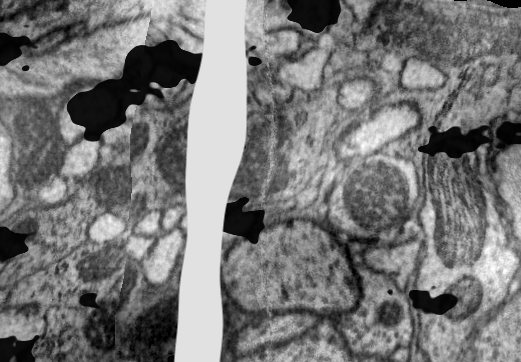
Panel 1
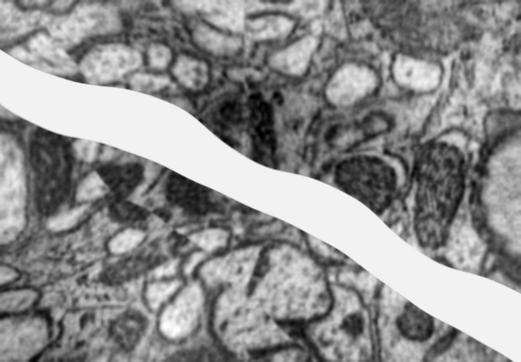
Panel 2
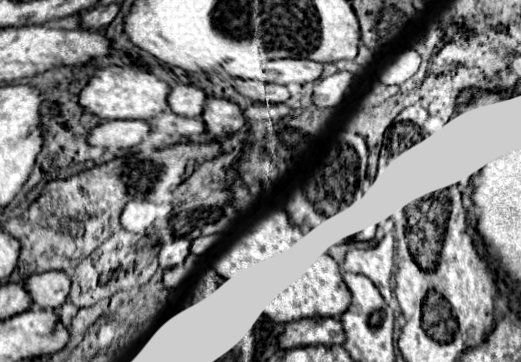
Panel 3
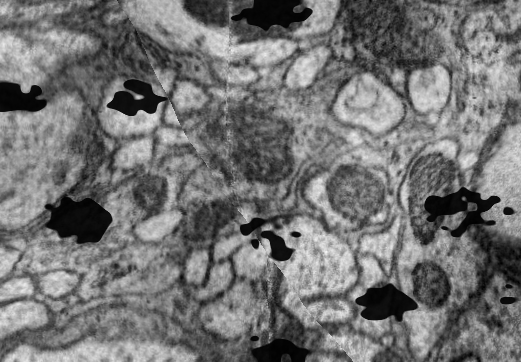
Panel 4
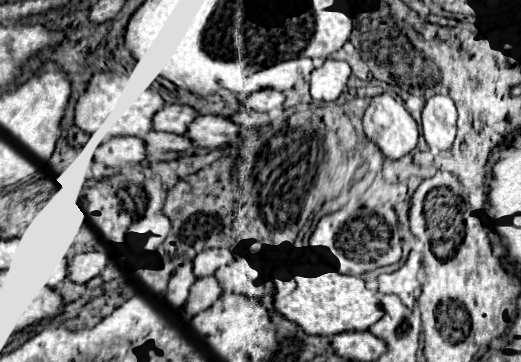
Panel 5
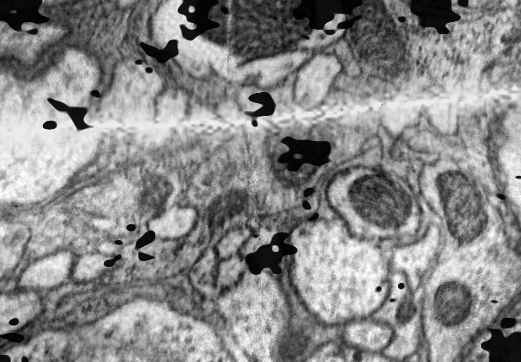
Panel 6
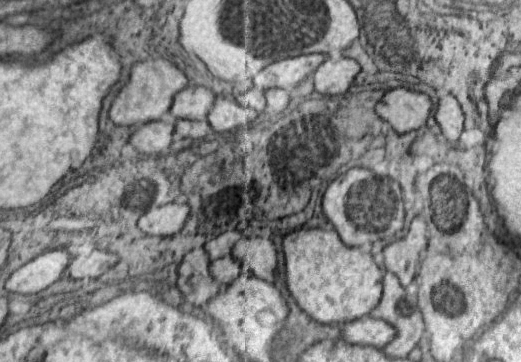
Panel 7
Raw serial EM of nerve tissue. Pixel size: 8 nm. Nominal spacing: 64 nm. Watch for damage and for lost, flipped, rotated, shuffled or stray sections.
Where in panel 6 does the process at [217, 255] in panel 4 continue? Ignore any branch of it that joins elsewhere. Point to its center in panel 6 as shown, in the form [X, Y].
[230, 245]

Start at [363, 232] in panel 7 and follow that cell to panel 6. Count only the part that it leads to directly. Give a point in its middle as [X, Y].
[363, 198]

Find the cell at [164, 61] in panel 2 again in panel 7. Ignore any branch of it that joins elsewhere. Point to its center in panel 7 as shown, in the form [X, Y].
[193, 103]

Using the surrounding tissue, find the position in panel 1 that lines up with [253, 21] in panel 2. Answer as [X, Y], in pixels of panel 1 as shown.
[272, 38]

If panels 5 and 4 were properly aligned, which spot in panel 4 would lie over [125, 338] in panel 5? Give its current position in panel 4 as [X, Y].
[103, 356]

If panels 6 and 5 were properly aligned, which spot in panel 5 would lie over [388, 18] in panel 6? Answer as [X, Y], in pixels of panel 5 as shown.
[399, 25]

